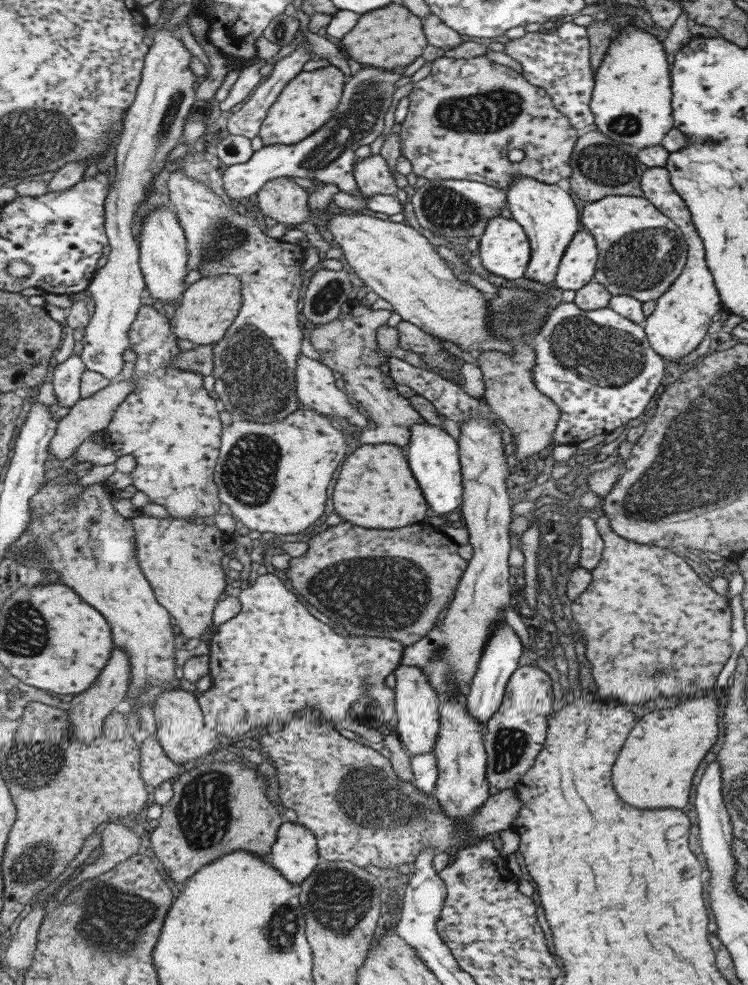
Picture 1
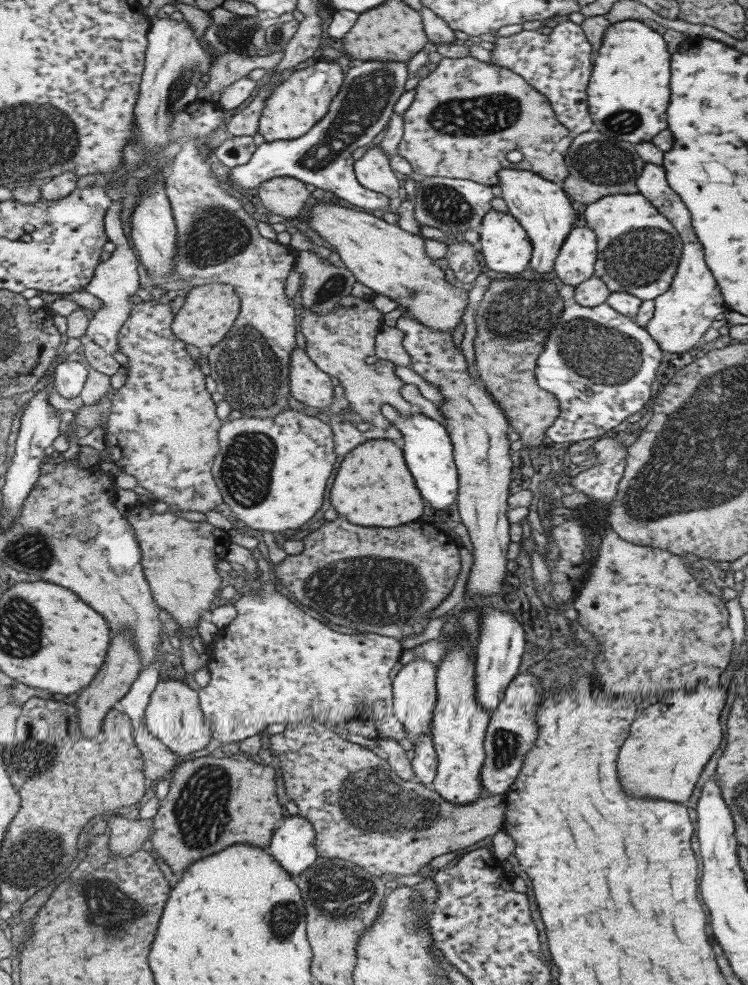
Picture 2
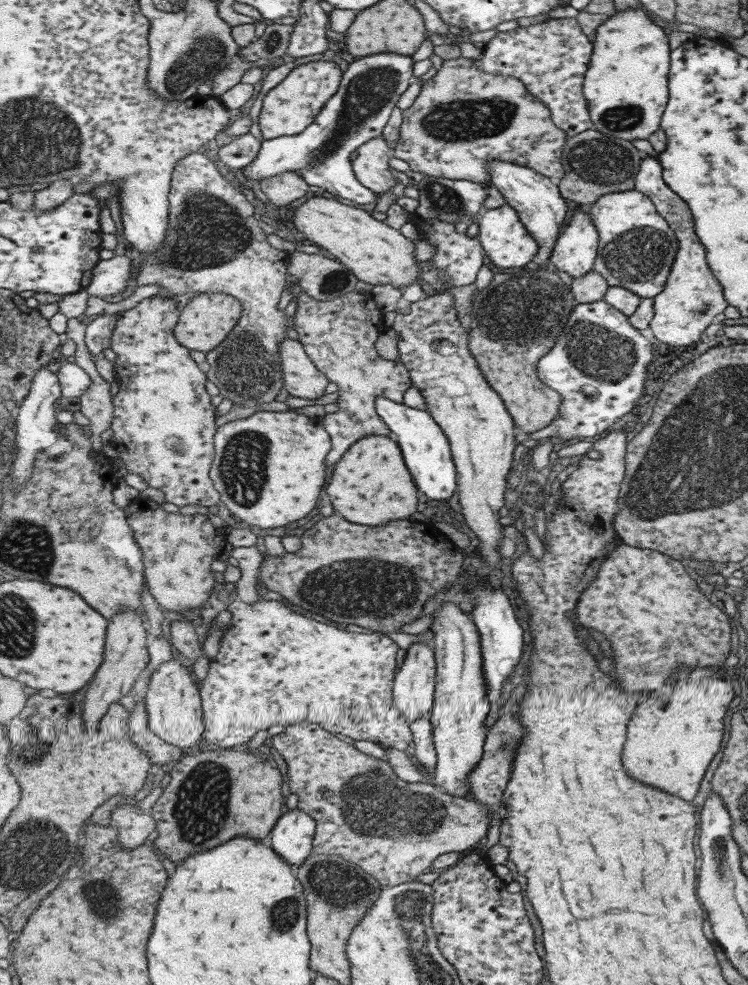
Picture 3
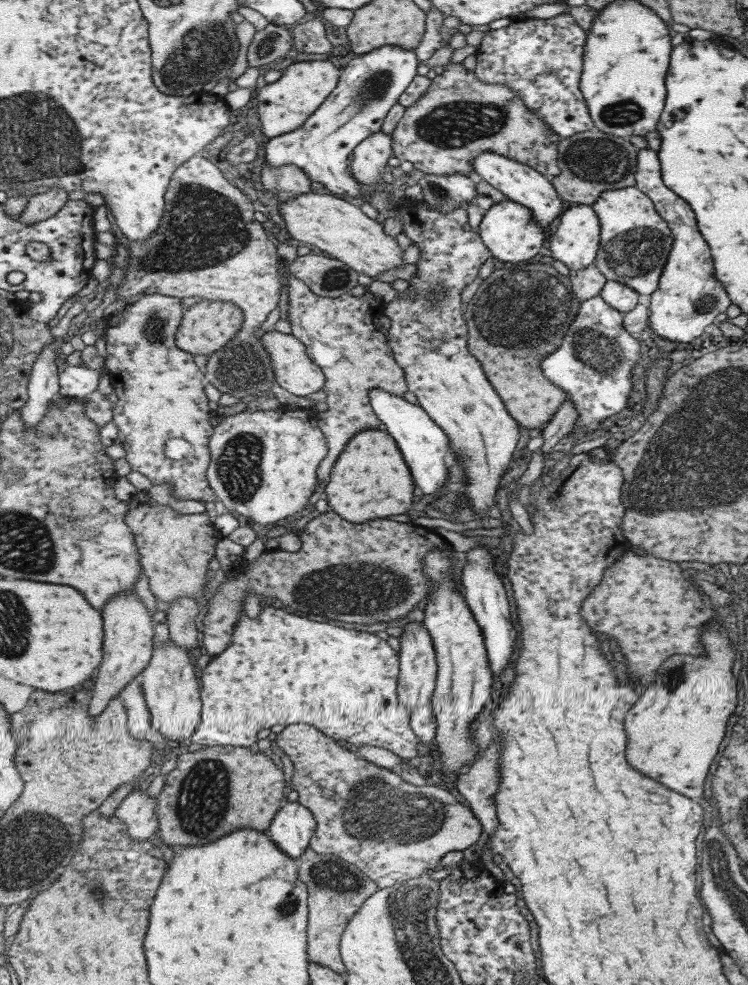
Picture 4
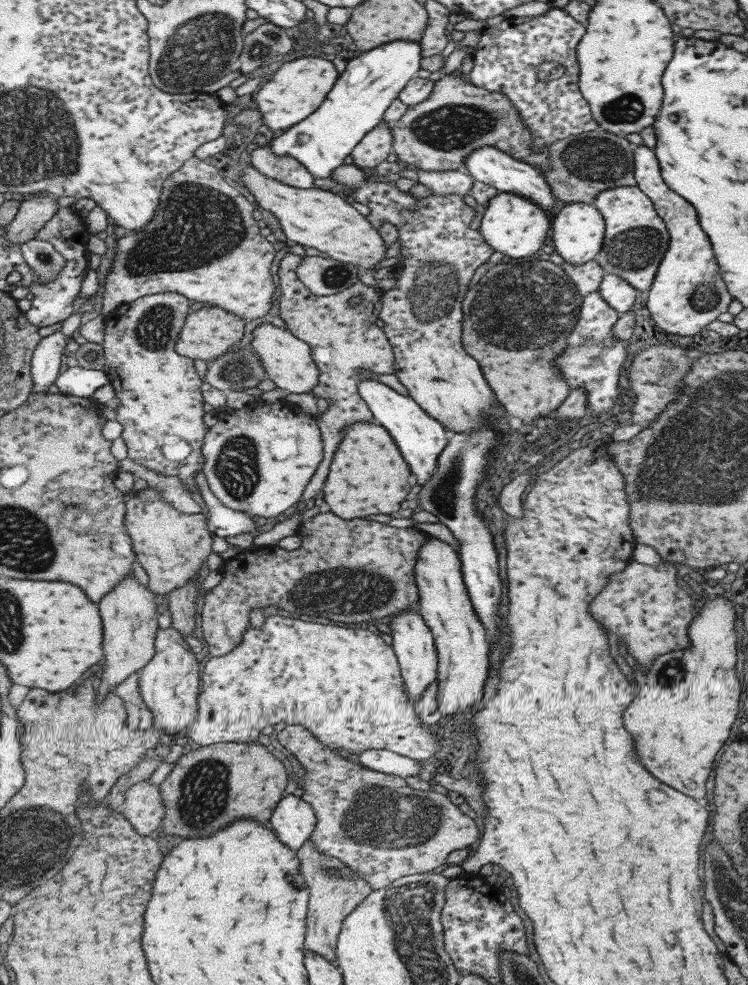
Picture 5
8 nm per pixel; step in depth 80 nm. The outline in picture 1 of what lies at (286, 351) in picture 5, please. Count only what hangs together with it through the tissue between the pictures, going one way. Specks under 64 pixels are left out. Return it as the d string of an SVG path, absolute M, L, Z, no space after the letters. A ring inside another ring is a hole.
M303 354L296 360L296 394L300 404L305 408L311 409L321 415L332 417L348 426L351 424L353 429L365 426L365 418L361 417L356 410L349 405L349 398L344 391L335 388L332 370L321 364L317 359L309 358Z

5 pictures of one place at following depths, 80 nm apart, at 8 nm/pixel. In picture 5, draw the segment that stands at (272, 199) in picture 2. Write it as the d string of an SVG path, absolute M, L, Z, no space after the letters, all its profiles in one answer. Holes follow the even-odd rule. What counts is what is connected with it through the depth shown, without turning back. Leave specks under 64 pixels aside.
M262 134L260 146L253 150L247 159L251 160L261 174L265 174L271 180L281 181L297 188L311 188L314 178L300 162L290 156L279 156L272 153L269 144L271 137Z

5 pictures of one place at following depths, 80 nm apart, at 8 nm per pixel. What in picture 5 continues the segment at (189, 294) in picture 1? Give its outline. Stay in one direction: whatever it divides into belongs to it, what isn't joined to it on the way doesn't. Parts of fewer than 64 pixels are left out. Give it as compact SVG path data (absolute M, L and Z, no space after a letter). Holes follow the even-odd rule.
M212 305L212 307L203 307L190 313L188 322L181 331L176 349L185 357L204 360L209 364L216 358L224 356L243 338L245 338L245 319L234 312Z

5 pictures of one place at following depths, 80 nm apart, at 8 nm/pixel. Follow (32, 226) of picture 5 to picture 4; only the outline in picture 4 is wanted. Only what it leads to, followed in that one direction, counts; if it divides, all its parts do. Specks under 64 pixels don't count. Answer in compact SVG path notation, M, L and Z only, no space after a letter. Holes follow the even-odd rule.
M51 188L46 193L38 193L29 199L29 204L20 214L25 224L43 222L55 216L69 201L68 190L64 188Z

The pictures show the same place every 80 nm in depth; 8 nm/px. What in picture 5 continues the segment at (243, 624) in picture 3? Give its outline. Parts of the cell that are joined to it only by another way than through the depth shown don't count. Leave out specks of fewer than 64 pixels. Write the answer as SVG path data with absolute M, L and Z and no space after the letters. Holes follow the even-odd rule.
M270 615L265 618L263 628L255 628L254 626L248 628L244 641L237 649L225 656L211 656L204 664L201 681L203 684L202 692L199 694L199 704L197 704L197 720L185 728L188 731L187 737L201 747L222 742L253 743L259 738L259 734L261 734L261 730L265 726L273 726L274 724L279 724L279 722L283 722L286 725L299 724L305 726L323 746L335 751L345 750L345 752L349 752L354 756L364 750L379 749L390 750L395 754L406 756L414 761L422 761L431 758L432 754L437 750L437 746L439 746L439 736L437 736L439 726L435 723L433 730L430 731L420 723L420 718L416 715L413 702L408 699L408 694L405 692L400 668L391 645L385 644L379 635L375 635L365 627L362 629L362 625L323 625L297 620L294 617L277 618L277 615Z

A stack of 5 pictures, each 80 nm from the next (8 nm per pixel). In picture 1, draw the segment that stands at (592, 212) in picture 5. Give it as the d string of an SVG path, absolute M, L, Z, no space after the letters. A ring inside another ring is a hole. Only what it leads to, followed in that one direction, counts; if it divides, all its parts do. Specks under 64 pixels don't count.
M582 229L575 234L565 247L558 262L554 282L561 290L579 290L592 280L597 260L597 249L592 234Z

